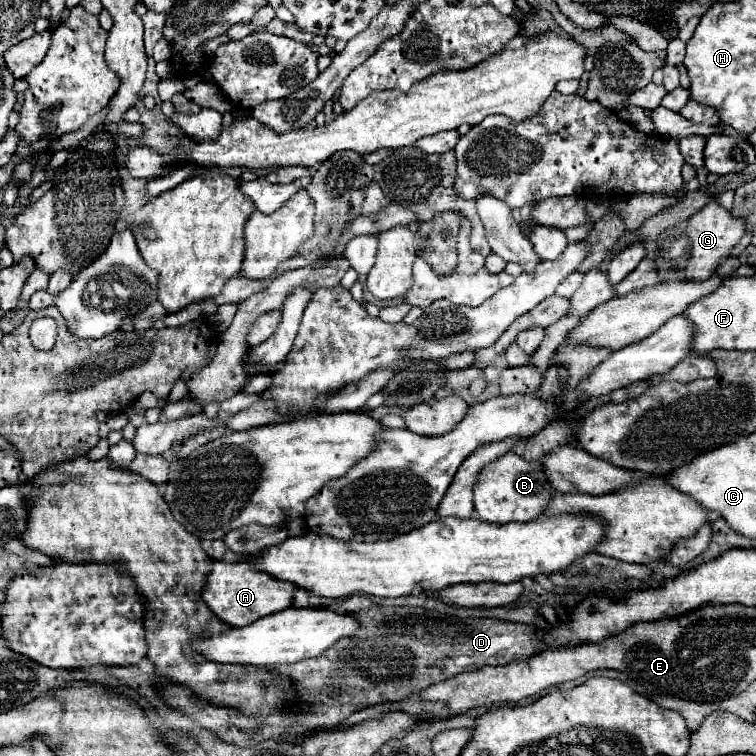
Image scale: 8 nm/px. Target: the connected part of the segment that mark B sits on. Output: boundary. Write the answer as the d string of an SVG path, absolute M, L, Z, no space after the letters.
M506 453L496 461L484 465L474 483L474 509L482 521L506 525L512 521L526 523L542 515L552 497L552 485L546 481L542 467L530 463L516 453Z

